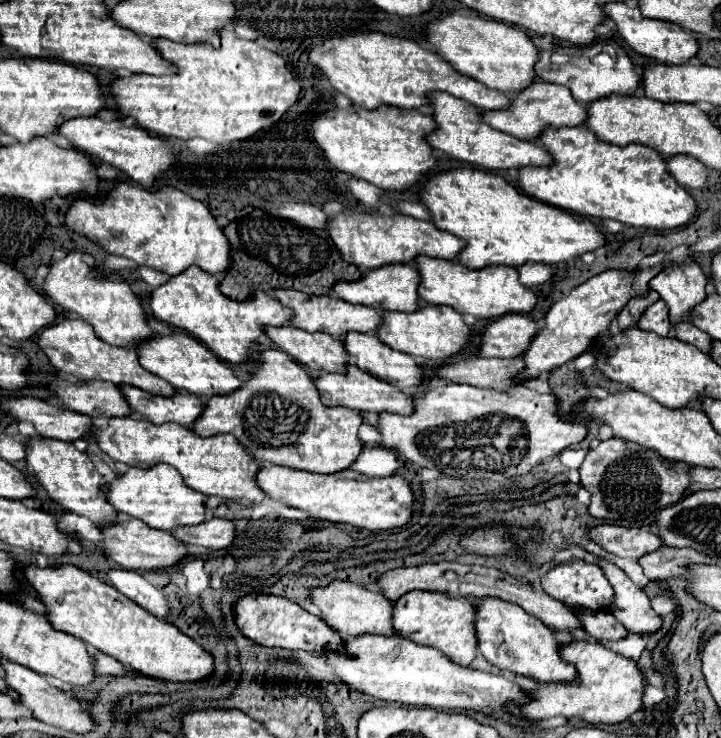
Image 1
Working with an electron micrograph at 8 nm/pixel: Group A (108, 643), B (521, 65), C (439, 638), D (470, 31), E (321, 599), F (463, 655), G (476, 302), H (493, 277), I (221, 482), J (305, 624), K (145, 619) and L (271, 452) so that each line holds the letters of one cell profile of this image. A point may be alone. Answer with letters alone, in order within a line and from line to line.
A K
B D
C F
E
G H
I
J
L

